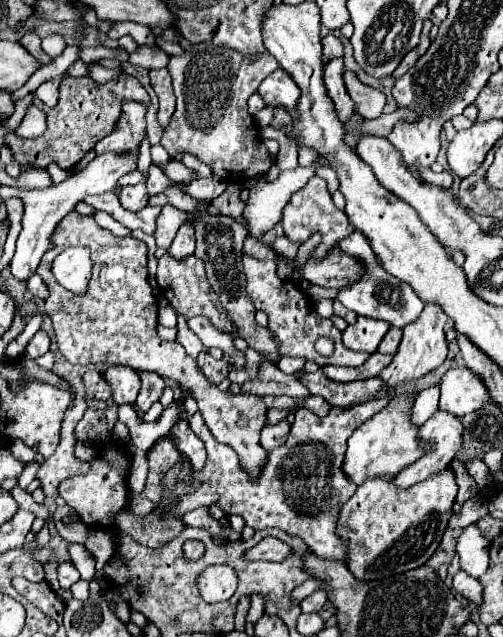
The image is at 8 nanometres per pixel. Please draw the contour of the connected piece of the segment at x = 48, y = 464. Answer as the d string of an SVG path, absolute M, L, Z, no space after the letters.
M74 389L72 393L76 395L74 403L70 405L70 409L66 411L64 423L62 423L62 431L60 431L60 443L58 449L52 457L48 457L38 471L38 479L42 483L42 489L46 493L46 497L54 499L56 497L56 487L60 485L62 479L72 477L72 475L84 475L90 469L90 461L80 461L74 455L74 445L76 445L76 437L74 437L74 427L80 421L80 417L86 411L86 401L82 395L78 395Z

